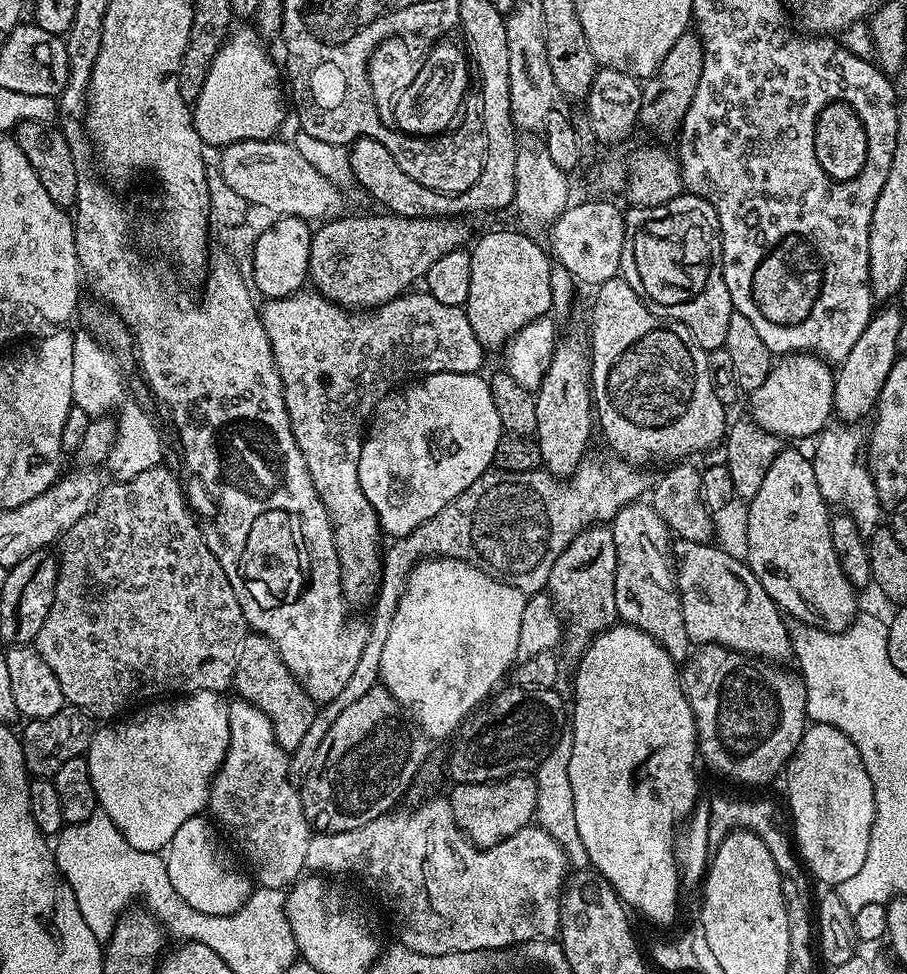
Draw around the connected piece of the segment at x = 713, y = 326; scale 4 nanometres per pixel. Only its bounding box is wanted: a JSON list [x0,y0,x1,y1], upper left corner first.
[619,194,734,352]

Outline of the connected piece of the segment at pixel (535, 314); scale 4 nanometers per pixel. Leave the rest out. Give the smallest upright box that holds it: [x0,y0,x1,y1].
[466,232,554,349]

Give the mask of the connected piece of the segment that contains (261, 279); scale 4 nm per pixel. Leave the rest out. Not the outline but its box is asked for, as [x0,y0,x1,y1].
[250,216,313,300]

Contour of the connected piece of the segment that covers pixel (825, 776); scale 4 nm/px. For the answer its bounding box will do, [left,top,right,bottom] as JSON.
[783,723,874,886]

